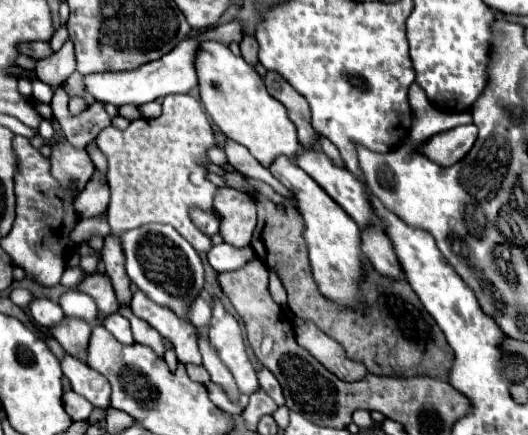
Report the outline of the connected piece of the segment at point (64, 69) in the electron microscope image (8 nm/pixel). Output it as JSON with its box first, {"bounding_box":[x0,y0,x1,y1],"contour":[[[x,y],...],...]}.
{"bounding_box":[34,41,76,91],"contour":[[[66,41],[56,55],[50,55],[48,59],[38,61],[34,71],[40,81],[52,87],[52,91],[60,89],[68,81],[68,77],[76,71],[76,57],[72,53],[72,43]]]}

